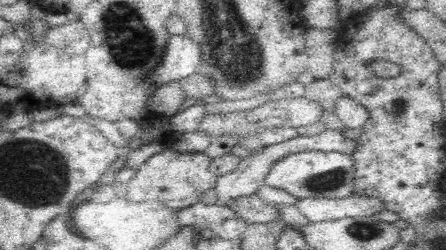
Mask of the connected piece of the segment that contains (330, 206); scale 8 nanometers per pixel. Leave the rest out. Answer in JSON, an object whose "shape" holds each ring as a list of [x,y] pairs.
{"shape":[[[354,194],[346,198],[300,198],[295,205],[310,223],[350,218],[362,220],[385,209],[380,198]]]}

